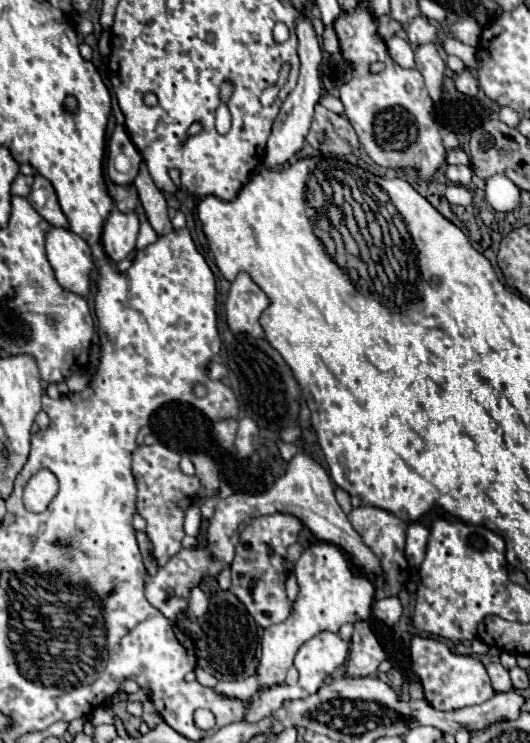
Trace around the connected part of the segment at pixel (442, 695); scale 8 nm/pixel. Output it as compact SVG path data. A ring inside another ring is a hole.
M415 636L411 640L411 650L413 650L413 672L423 684L425 700L435 710L459 710L465 706L481 704L495 694L487 670L479 658L455 654L443 642L421 636Z

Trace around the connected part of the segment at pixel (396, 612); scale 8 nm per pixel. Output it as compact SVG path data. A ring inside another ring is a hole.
M391 596L391 598L383 598L383 600L377 600L373 604L373 614L383 620L385 624L397 624L399 618L401 618L401 602L397 596Z

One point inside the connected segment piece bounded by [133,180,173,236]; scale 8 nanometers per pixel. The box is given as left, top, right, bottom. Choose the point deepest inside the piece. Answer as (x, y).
(155, 206)

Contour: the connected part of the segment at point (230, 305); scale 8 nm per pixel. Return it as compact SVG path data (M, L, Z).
M239 272L239 276L231 282L229 298L227 298L227 324L233 332L245 332L253 338L263 338L263 326L259 324L259 316L269 308L267 294L247 276L247 272Z

